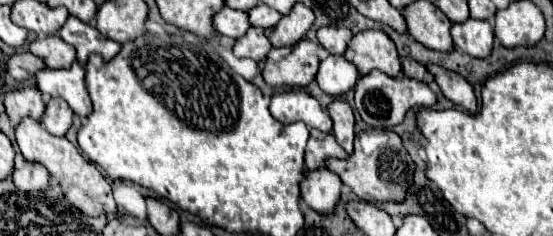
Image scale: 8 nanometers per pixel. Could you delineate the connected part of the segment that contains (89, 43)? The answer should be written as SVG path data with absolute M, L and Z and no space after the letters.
M68 16L64 26L60 28L58 36L64 42L68 42L68 44L72 44L76 48L78 60L82 64L86 64L86 58L92 52L102 54L104 60L112 60L120 52L120 44L118 42L112 42L112 40L104 38L94 26L82 22L82 20L74 18L74 16Z

